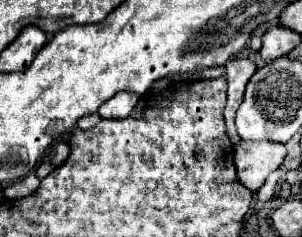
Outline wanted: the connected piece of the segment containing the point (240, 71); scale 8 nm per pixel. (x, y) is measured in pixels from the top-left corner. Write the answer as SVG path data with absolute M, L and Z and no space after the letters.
M233 59L225 65L225 77L227 77L227 105L225 105L225 123L227 123L227 135L233 143L233 147L239 143L239 135L235 131L235 111L239 109L243 101L243 91L249 81L249 77L255 73L255 63L249 59Z

